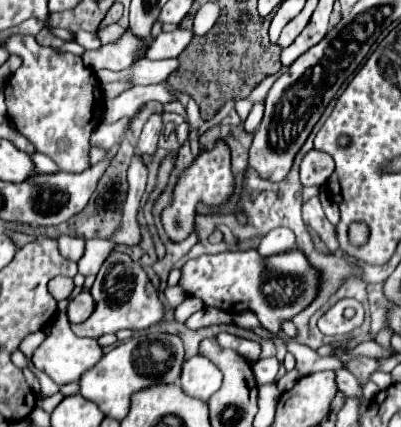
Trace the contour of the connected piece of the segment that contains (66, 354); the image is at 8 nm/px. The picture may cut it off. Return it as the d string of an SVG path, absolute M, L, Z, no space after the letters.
M68 299L58 301L57 304L57 319L53 323L53 331L47 335L47 339L35 349L33 353L33 365L41 371L45 371L53 381L59 386L65 385L65 383L73 383L73 381L79 381L79 377L91 369L101 357L103 357L103 351L99 347L99 343L95 339L85 339L85 337L77 337L73 335L71 327L69 327L69 321L65 319Z

